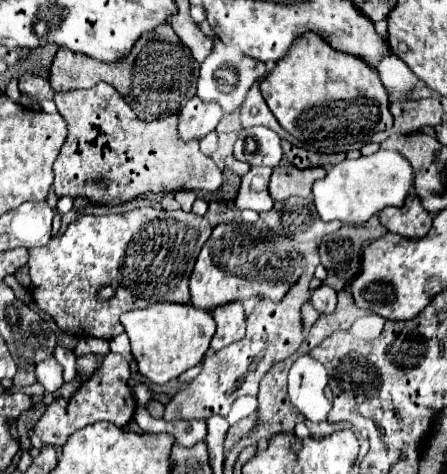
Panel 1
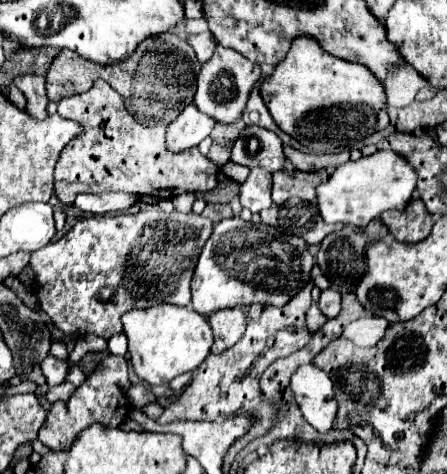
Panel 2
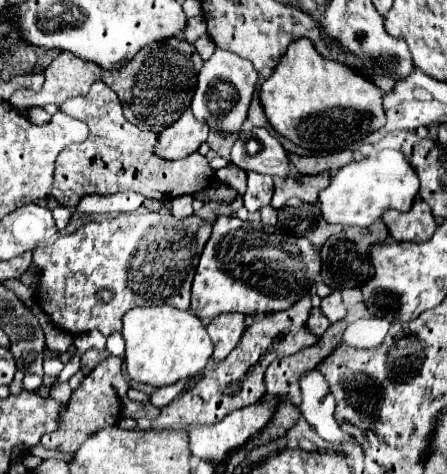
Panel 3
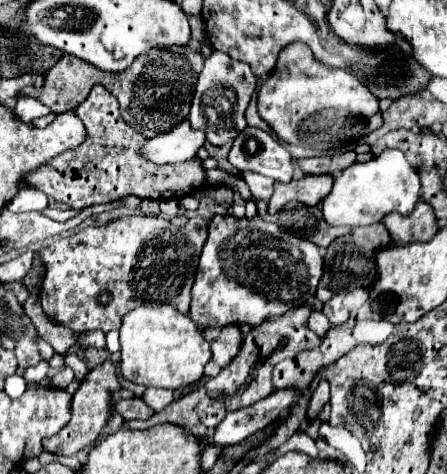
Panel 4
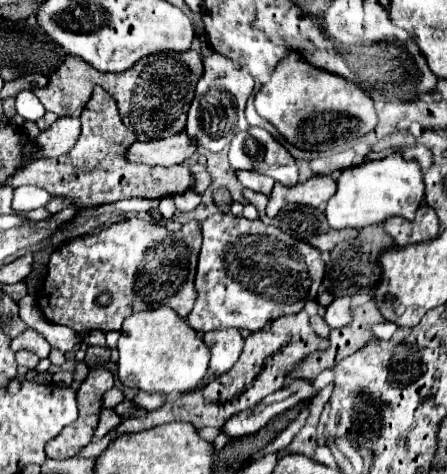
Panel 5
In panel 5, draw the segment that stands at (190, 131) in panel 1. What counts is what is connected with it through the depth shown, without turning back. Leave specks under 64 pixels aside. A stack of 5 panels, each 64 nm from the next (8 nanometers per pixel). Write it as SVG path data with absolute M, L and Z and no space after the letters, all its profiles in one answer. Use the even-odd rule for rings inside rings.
M182 130L168 138L158 138L150 142L136 142L128 150L130 162L142 164L158 164L158 166L174 166L186 162L196 152L196 140L188 138Z

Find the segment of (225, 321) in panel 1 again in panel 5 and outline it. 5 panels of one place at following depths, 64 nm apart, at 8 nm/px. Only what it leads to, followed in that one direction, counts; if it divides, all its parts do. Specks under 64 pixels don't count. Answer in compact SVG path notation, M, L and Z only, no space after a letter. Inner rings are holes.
M228 328L228 330L216 330L216 332L204 334L204 342L212 352L210 368L214 368L218 374L222 374L228 368L232 368L234 362L238 360L244 338L242 338L240 330Z

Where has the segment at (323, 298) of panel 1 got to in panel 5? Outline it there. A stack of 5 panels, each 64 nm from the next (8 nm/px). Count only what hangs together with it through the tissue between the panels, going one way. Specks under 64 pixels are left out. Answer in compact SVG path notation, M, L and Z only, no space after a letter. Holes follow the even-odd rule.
M336 298L330 306L326 306L326 314L324 314L326 322L330 328L338 328L338 326L346 326L352 320L352 312L350 312L350 300L348 298Z

